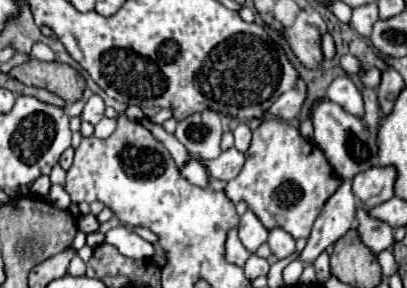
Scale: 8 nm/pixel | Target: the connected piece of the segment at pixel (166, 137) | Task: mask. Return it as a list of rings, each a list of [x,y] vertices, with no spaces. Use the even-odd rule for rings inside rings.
[[[142,121],[142,125],[144,125],[146,129],[150,129],[152,135],[164,143],[164,147],[170,151],[172,159],[176,161],[176,165],[178,165],[180,169],[182,169],[190,159],[194,159],[192,153],[190,153],[174,135],[170,135],[170,133],[166,133],[166,131],[162,129],[162,125],[154,125],[154,123],[148,123],[148,121]]]

